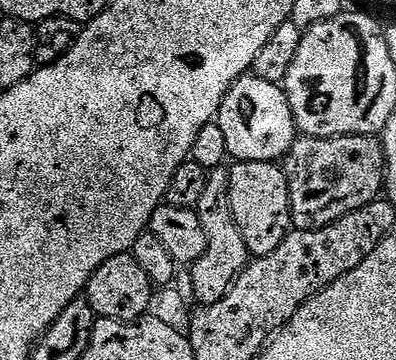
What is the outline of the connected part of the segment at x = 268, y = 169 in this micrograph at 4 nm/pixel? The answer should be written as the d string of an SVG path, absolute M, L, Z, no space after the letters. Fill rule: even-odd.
M234 161L232 165L233 171L227 174L229 207L250 255L262 258L275 252L291 232L289 180L273 180L273 176L282 170L277 162Z

